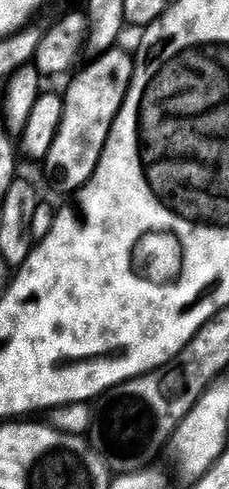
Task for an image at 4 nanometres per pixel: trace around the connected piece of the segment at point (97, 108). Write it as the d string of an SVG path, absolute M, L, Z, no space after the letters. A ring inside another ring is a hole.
M121 46L102 51L98 56L94 64L82 67L72 77L63 93L65 114L47 157L47 163L57 171L62 186L70 190L84 188L95 174L135 73L134 57L132 60Z

